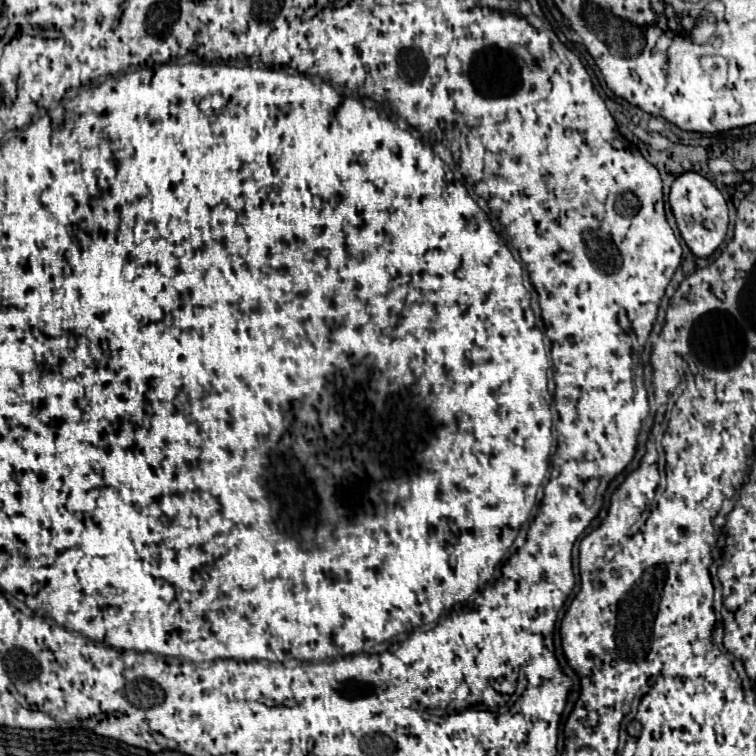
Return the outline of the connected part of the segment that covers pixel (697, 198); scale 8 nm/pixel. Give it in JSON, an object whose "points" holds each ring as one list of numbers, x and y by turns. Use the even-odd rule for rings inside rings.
{"points":[[698,172,680,174,670,190,670,206,680,230,680,236,688,244,694,256,708,258,724,242,728,230,728,206,720,190]]}

